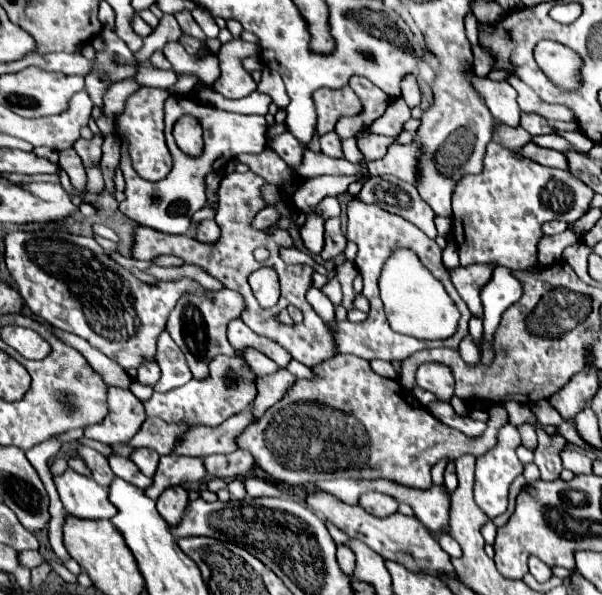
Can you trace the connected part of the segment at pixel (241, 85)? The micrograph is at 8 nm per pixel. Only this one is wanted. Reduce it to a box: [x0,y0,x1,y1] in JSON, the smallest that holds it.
[213,40,261,98]

